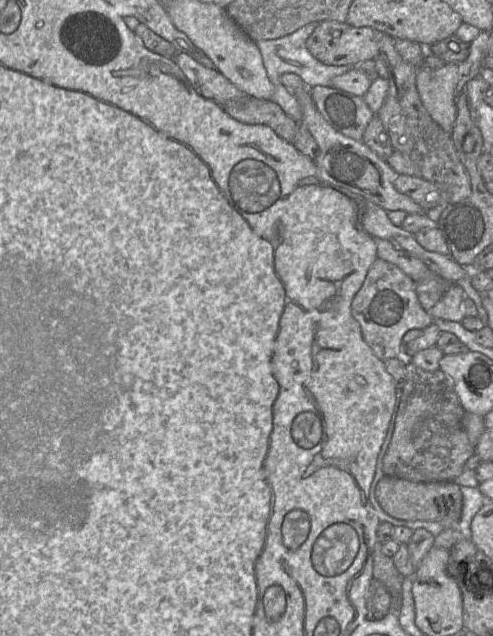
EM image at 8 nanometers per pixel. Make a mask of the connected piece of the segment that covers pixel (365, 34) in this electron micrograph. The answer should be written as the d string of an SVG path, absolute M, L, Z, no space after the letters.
M324 20L319 22L306 41L308 51L326 65L351 66L379 56L379 35L371 27L354 27L347 22Z

